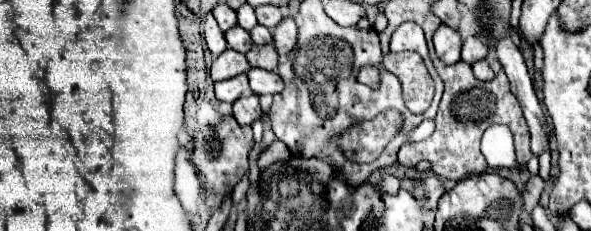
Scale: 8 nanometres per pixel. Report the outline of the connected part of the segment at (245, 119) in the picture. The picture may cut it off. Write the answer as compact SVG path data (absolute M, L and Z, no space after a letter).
M247 94L247 96L241 96L239 100L235 100L235 102L233 102L233 118L235 118L237 124L241 124L241 126L253 124L257 118L261 118L259 96Z

